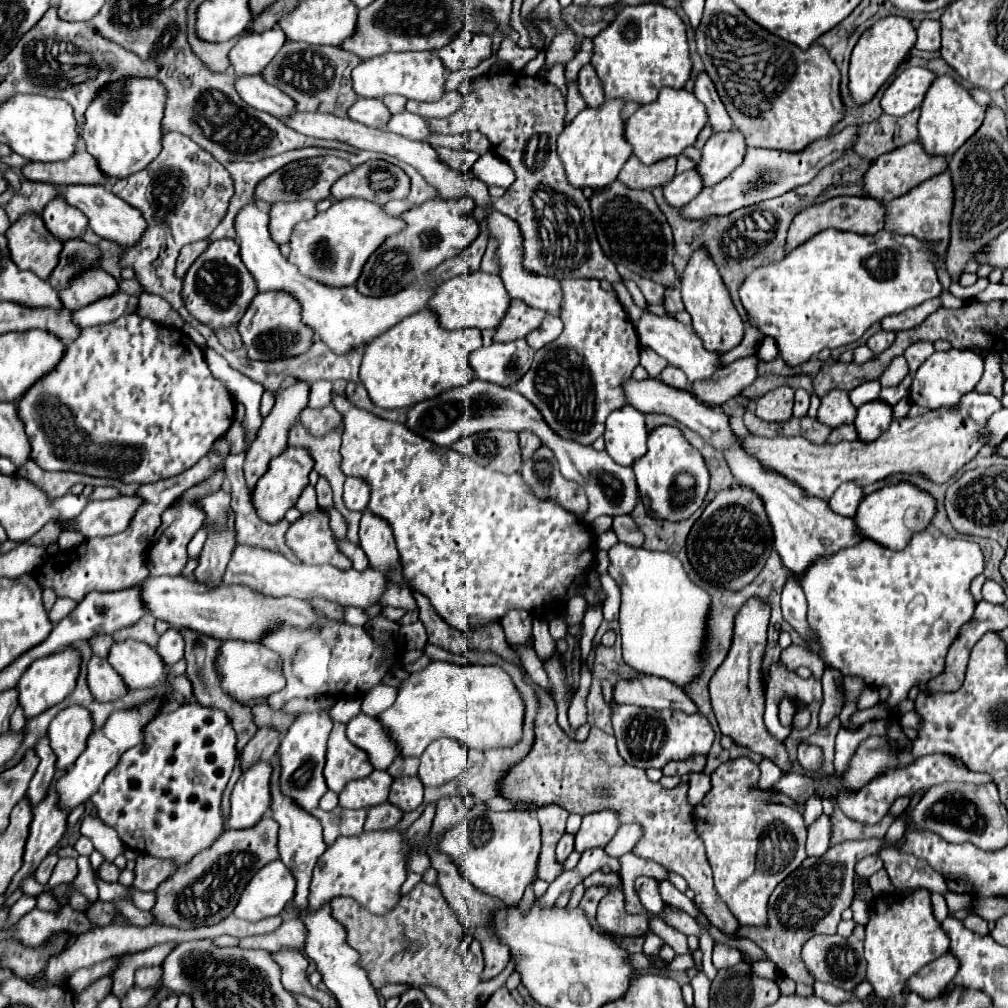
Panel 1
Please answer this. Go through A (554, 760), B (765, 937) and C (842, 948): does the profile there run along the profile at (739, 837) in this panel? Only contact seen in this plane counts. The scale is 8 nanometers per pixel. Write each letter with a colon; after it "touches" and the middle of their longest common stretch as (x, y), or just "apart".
A: touches (712, 870)
B: touches (770, 896)
C: apart

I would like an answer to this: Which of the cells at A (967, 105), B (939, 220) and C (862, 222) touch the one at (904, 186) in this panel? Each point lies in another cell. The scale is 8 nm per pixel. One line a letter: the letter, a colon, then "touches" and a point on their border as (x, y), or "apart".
A: touches (930, 152)
B: touches (916, 186)
C: touches (875, 198)

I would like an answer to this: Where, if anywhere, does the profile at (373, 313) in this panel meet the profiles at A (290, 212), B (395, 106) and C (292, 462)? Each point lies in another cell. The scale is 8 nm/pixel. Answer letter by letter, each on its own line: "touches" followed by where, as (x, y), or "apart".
A: touches (268, 228)
B: apart
C: apart

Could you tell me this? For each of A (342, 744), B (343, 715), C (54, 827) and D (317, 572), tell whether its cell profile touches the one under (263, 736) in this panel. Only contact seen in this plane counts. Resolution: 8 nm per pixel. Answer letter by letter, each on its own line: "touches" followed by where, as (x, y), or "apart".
A: apart
B: apart
C: apart
D: apart

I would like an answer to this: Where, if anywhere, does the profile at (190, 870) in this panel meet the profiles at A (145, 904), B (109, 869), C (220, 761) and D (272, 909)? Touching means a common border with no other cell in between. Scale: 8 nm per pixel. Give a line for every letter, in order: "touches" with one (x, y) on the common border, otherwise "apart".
A: touches (155, 901)
B: apart
C: touches (203, 850)
D: touches (249, 881)

